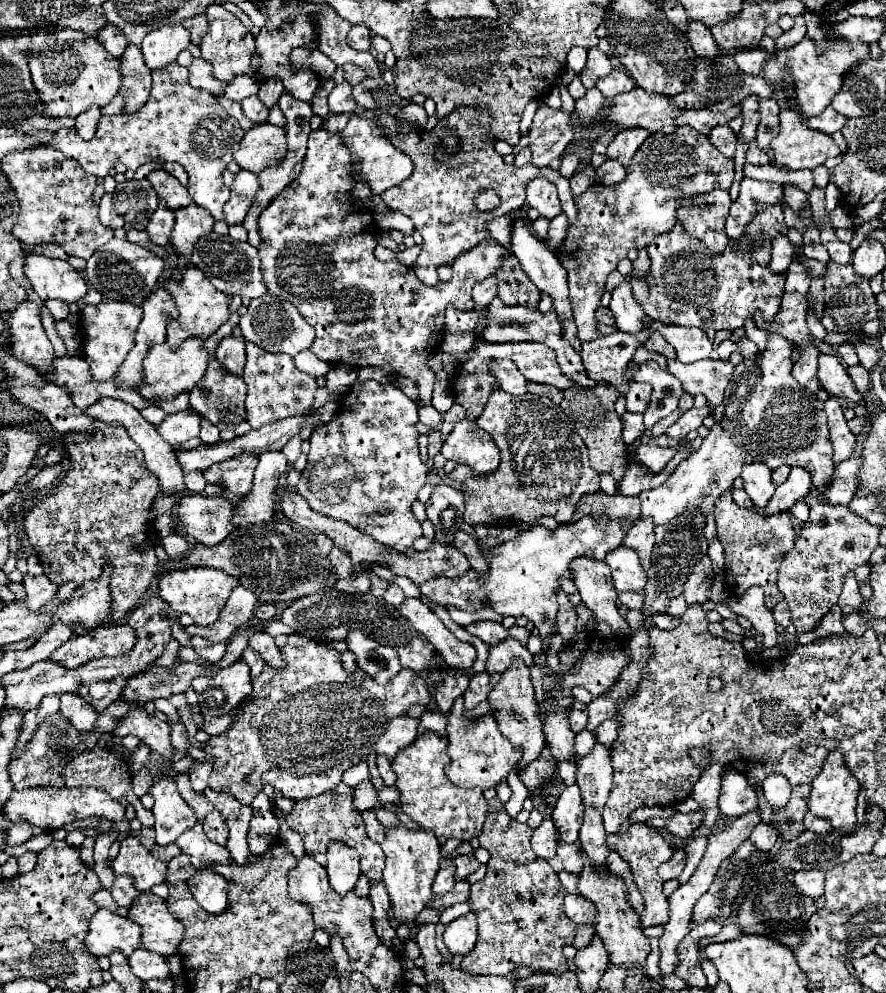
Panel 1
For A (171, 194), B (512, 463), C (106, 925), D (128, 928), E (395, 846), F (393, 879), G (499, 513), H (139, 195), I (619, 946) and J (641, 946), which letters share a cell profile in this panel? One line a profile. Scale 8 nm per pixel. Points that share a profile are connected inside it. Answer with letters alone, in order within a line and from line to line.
A
B G
C D
E F
H
I J

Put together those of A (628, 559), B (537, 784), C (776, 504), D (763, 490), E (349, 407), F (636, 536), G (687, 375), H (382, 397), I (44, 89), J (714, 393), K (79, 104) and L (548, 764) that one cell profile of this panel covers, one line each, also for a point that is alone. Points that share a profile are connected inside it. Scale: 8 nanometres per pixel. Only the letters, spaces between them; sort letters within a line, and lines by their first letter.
A
B L
C
D
E H
F
G J
I K

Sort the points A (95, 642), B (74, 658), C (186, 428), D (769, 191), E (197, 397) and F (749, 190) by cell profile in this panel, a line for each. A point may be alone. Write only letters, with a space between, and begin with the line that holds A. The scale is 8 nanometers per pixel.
A B
C
D F
E

